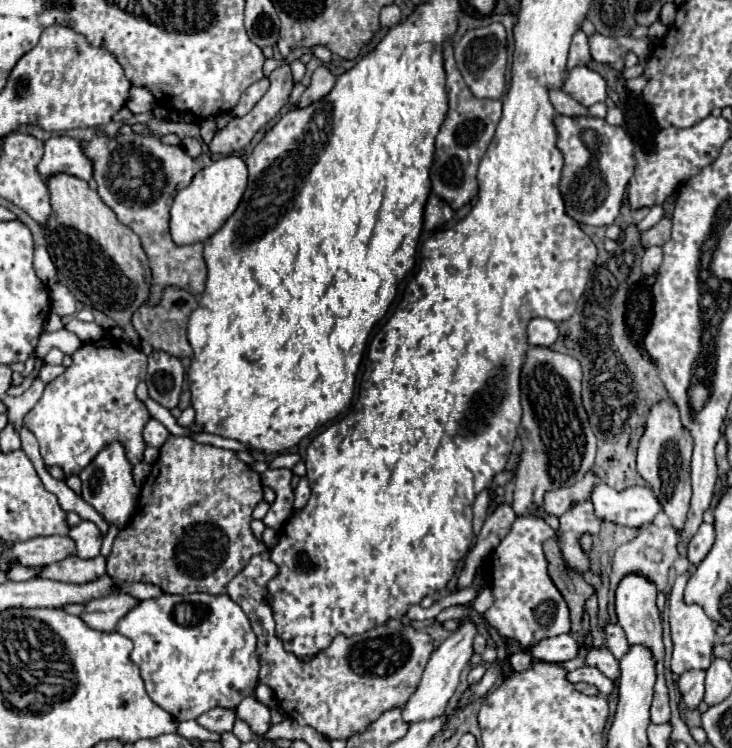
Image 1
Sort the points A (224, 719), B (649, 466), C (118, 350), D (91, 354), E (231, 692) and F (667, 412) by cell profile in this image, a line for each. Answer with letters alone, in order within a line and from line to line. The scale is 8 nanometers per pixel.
A
B F
C D
E

